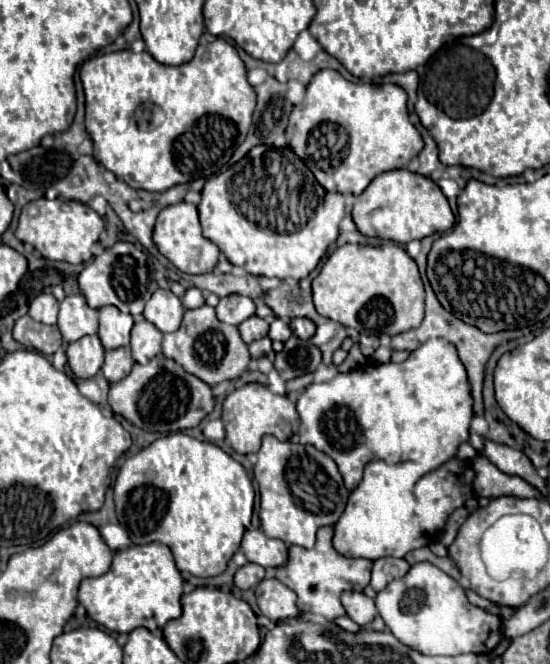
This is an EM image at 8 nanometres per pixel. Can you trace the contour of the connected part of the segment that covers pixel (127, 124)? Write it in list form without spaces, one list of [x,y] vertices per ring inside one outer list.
[[[215,39],[209,45],[199,45],[197,53],[191,61],[171,67],[171,65],[163,65],[159,61],[155,61],[147,51],[143,53],[133,53],[131,49],[123,49],[123,51],[113,51],[113,53],[105,53],[105,55],[97,55],[87,59],[81,65],[79,71],[83,89],[85,89],[85,127],[93,139],[93,157],[109,171],[113,171],[117,175],[117,179],[127,181],[127,185],[135,187],[135,189],[145,189],[145,191],[167,191],[179,183],[191,183],[195,179],[207,179],[211,175],[217,175],[219,169],[231,159],[233,151],[245,141],[245,135],[251,127],[251,115],[255,111],[255,91],[253,87],[247,83],[247,75],[245,75],[245,63],[241,61],[241,57],[237,55],[237,49],[225,41],[225,39]]]

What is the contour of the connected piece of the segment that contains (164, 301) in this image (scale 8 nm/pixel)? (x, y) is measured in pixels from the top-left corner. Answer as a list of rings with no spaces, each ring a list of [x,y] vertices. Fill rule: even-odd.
[[[157,289],[151,299],[145,303],[145,319],[149,319],[159,331],[169,333],[179,329],[181,317],[183,317],[185,309],[179,301],[179,297],[175,297],[171,293],[171,289]]]

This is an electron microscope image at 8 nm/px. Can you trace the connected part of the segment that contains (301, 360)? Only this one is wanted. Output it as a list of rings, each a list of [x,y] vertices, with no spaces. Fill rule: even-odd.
[[[293,335],[285,343],[283,351],[277,353],[275,369],[279,371],[279,375],[285,381],[289,381],[289,379],[301,377],[305,373],[313,373],[319,363],[321,363],[319,347],[315,347],[311,341],[303,341]]]

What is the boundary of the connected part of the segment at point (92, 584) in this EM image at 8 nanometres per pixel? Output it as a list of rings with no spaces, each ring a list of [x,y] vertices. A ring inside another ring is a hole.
[[[149,543],[117,551],[105,575],[83,579],[79,585],[79,603],[95,623],[109,631],[131,633],[135,627],[145,627],[155,633],[155,637],[163,637],[165,623],[181,615],[181,593],[183,577],[169,547],[163,543]]]

